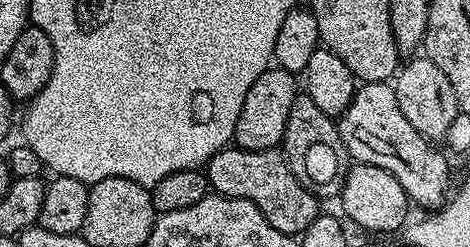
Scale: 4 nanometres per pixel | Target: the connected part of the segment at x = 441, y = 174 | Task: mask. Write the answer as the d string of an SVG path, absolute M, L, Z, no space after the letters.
M369 82L360 85L355 91L353 100L345 113L339 115L337 119L339 135L345 144L348 155L356 163L364 162L385 168L405 188L408 199L419 206L433 206L429 208L439 208L448 201L449 191L447 185L451 182L451 170L447 167L447 158L438 150L438 145L432 144L424 134L417 132L409 120L405 120L405 112L397 104L394 85L387 82Z

